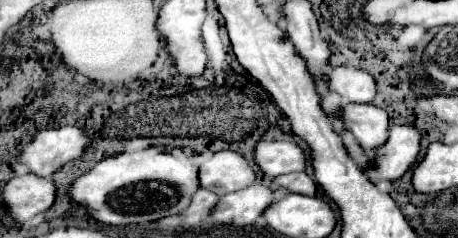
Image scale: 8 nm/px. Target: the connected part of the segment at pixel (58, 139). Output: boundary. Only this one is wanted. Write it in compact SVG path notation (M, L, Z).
M63 126L57 130L41 130L27 142L19 154L19 166L29 174L51 178L65 162L79 158L89 144L85 130Z

